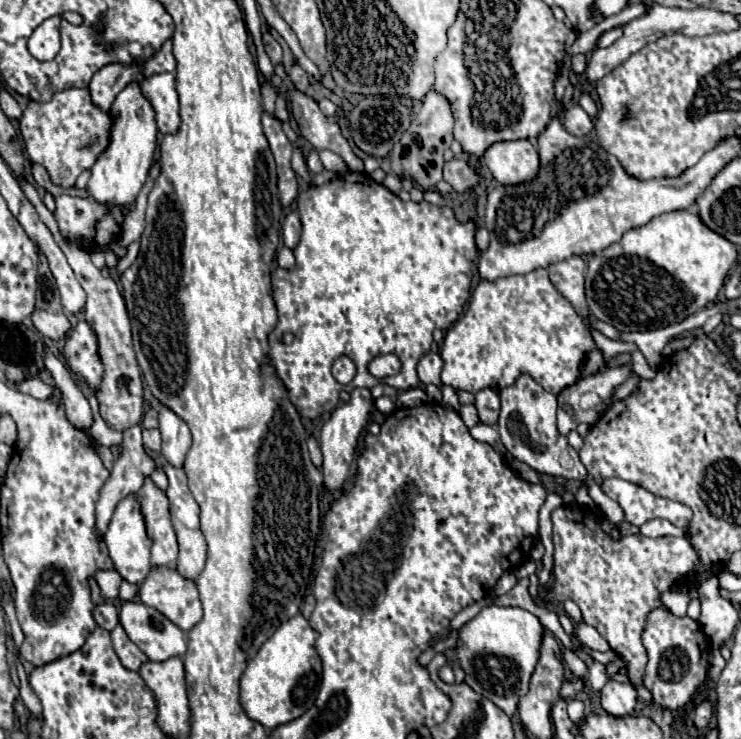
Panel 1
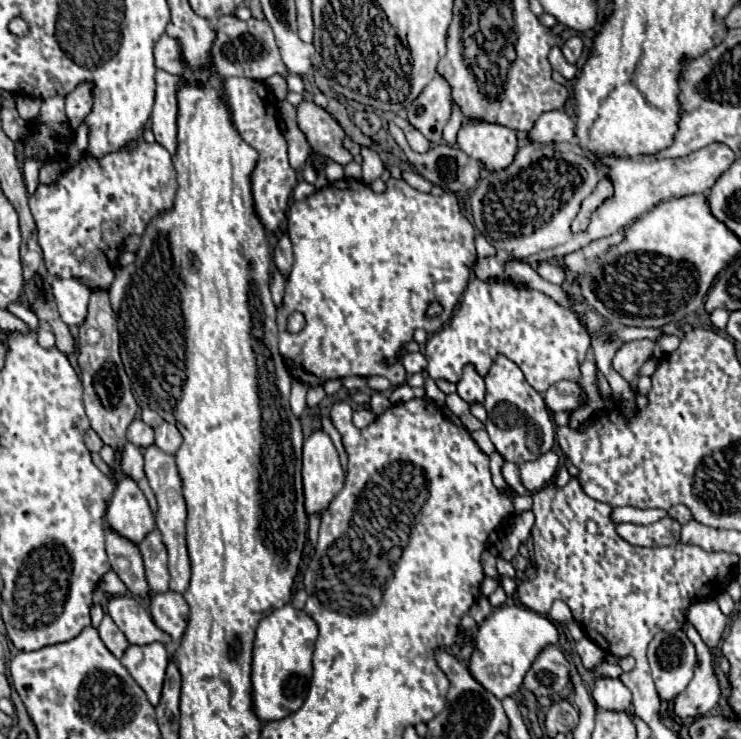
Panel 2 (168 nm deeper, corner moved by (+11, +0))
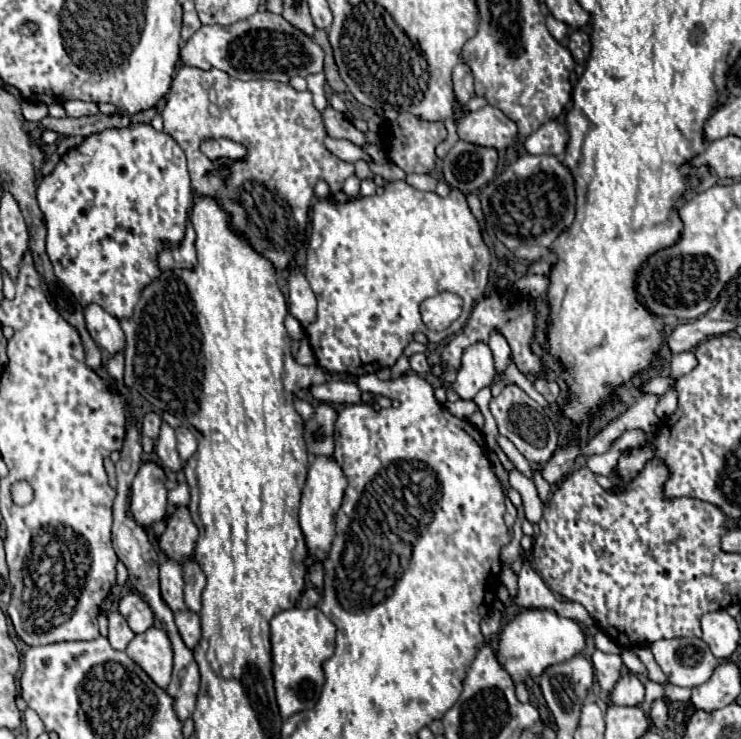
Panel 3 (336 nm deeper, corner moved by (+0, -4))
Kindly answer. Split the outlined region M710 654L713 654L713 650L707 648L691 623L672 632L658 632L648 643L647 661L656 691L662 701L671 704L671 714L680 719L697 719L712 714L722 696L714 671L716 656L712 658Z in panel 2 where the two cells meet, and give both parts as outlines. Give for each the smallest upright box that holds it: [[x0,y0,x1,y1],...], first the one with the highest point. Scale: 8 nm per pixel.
[[671,623,722,719],[647,629,697,704]]

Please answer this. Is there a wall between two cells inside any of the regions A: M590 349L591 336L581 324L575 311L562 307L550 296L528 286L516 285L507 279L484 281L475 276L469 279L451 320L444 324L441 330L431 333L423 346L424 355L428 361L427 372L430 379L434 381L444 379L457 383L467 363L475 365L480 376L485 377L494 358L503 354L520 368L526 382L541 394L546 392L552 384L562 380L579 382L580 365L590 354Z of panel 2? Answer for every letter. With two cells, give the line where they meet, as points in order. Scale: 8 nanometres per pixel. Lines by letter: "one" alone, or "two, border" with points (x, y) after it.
A: one

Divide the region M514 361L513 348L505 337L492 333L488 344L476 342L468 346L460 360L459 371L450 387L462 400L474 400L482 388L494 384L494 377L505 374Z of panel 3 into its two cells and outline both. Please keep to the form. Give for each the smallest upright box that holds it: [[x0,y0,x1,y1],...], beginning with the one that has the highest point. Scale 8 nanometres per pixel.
[[488,333,514,376],[450,342,497,400]]

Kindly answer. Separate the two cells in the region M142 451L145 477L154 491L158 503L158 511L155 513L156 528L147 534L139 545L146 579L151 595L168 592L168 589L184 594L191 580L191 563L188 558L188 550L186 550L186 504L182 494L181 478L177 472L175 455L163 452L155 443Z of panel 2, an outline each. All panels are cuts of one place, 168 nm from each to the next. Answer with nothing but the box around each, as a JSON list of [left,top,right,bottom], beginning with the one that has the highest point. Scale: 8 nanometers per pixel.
[[142,443,191,594],[139,528,170,595]]

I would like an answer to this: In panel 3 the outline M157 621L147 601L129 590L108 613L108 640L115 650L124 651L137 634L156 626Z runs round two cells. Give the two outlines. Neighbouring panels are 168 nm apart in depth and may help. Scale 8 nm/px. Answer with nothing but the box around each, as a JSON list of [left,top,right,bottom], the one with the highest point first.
[[116,590,157,635],[108,609,136,651]]

